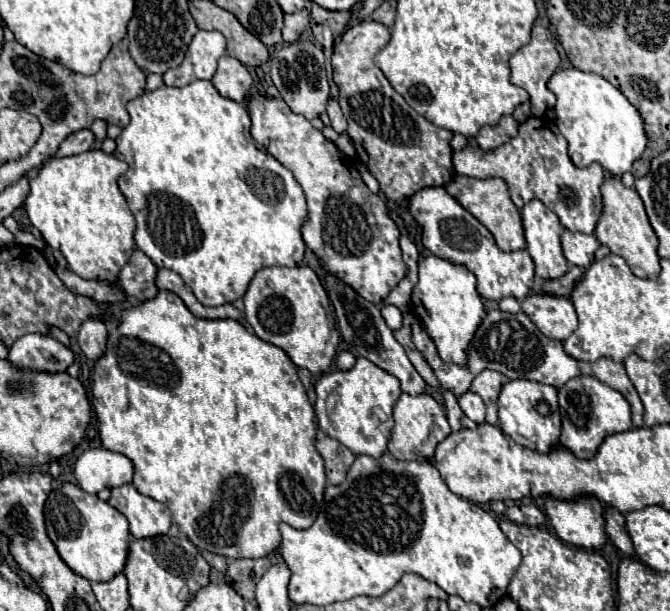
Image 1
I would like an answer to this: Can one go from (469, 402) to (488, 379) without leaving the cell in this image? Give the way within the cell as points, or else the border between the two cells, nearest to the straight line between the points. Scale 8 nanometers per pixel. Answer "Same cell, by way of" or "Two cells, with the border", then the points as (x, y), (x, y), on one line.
Two cells, with the border (469, 391), (476, 392), (483, 399), (483, 402), (486, 406), (486, 421)

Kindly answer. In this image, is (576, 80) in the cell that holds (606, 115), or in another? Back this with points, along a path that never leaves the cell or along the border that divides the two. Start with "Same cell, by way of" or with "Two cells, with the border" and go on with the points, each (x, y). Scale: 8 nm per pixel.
Same cell, by way of (588, 80)

